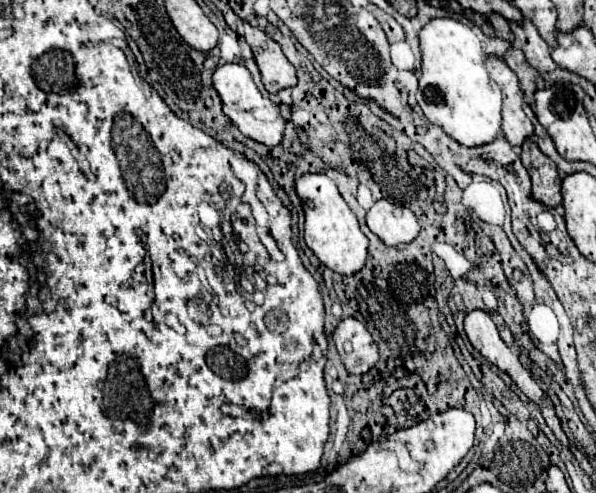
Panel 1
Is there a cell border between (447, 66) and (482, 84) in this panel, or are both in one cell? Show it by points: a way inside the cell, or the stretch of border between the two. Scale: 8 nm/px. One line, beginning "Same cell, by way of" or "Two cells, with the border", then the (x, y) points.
Same cell, by way of (466, 72)

